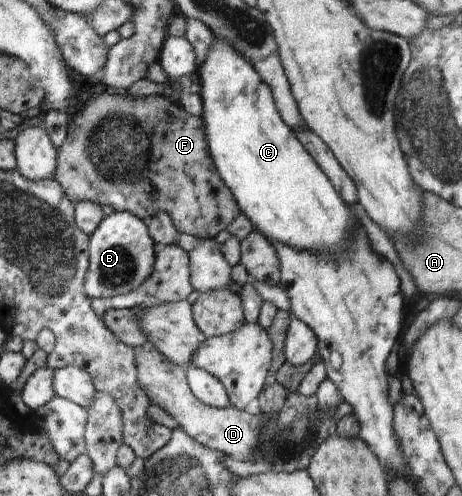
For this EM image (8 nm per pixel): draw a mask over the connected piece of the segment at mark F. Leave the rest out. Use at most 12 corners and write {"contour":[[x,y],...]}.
{"contour":[[102,93],[54,179],[214,239],[241,214],[203,118],[166,93]]}

